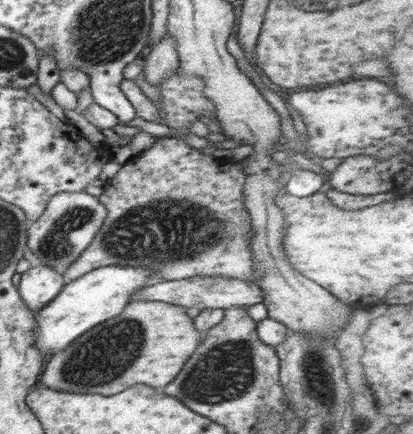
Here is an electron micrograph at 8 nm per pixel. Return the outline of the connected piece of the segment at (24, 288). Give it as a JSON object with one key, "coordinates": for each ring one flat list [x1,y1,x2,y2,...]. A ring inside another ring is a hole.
{"coordinates":[[39,264,22,274,18,290,27,308,36,312,54,300,64,286,64,276,60,272]]}

